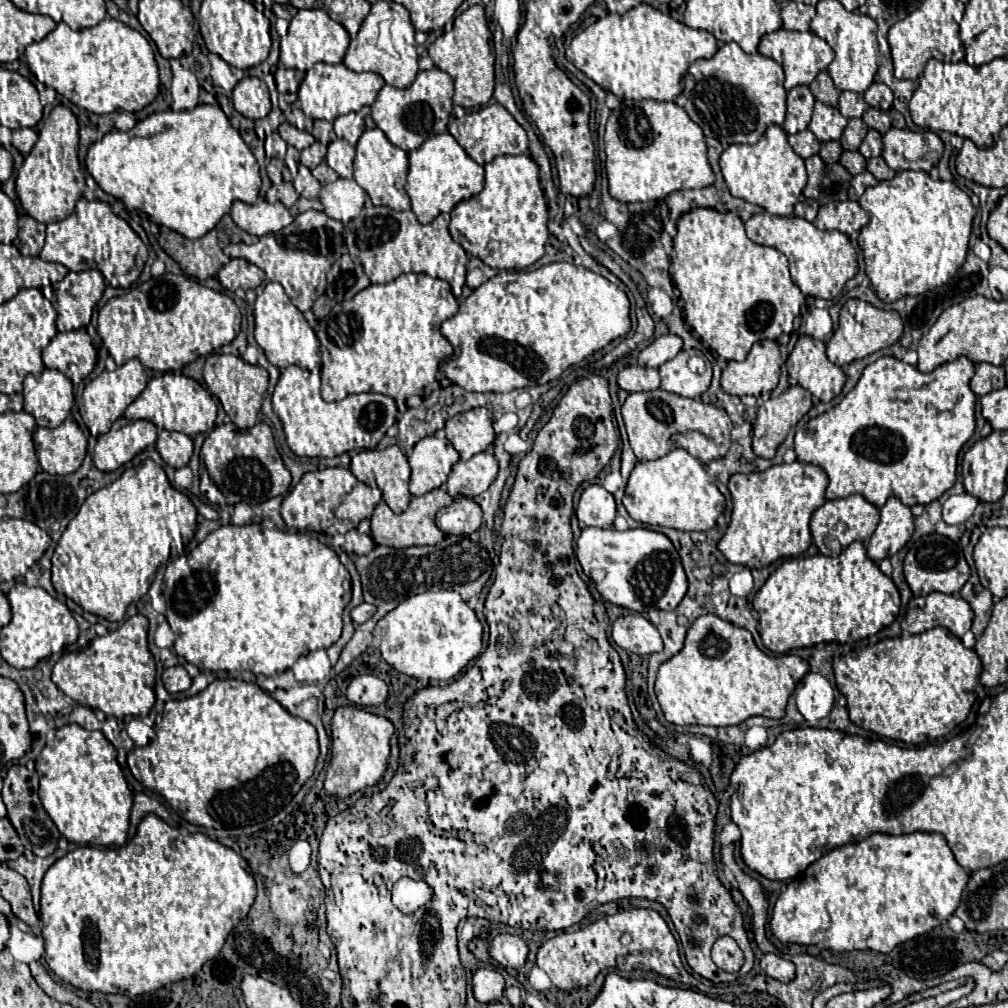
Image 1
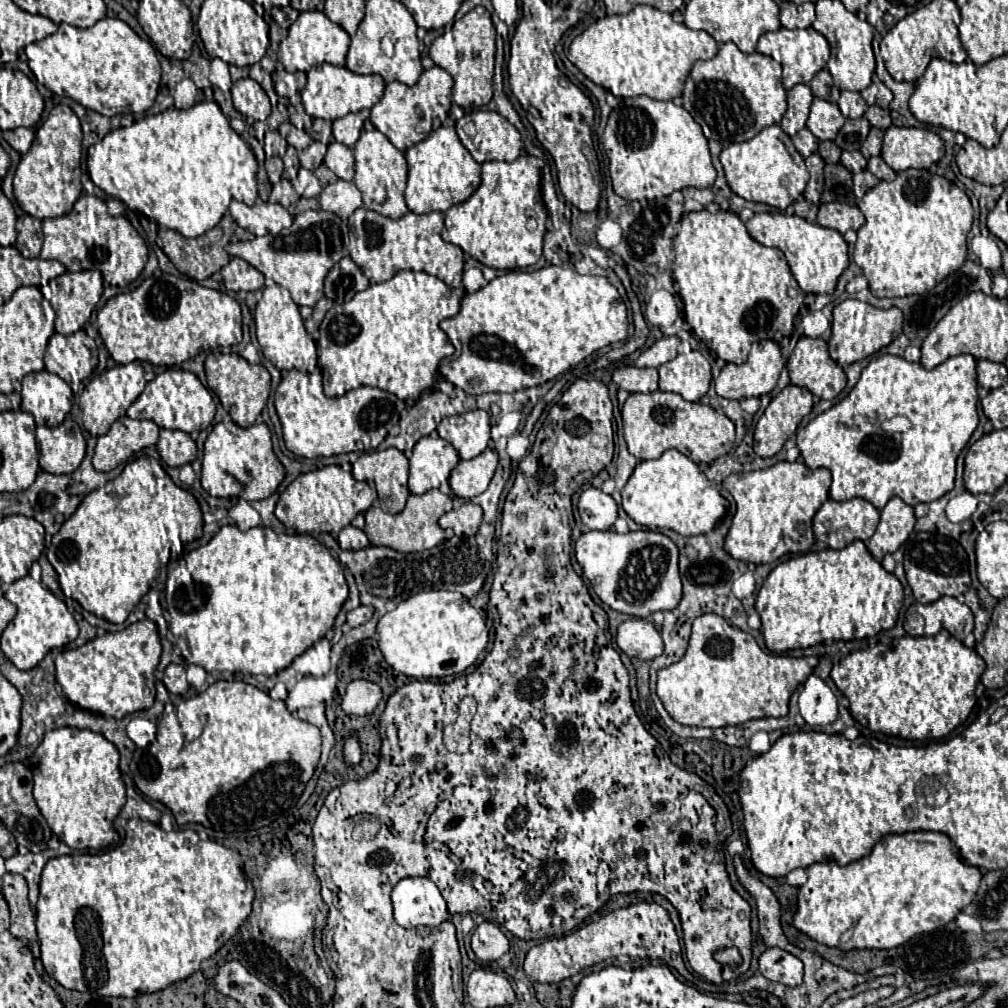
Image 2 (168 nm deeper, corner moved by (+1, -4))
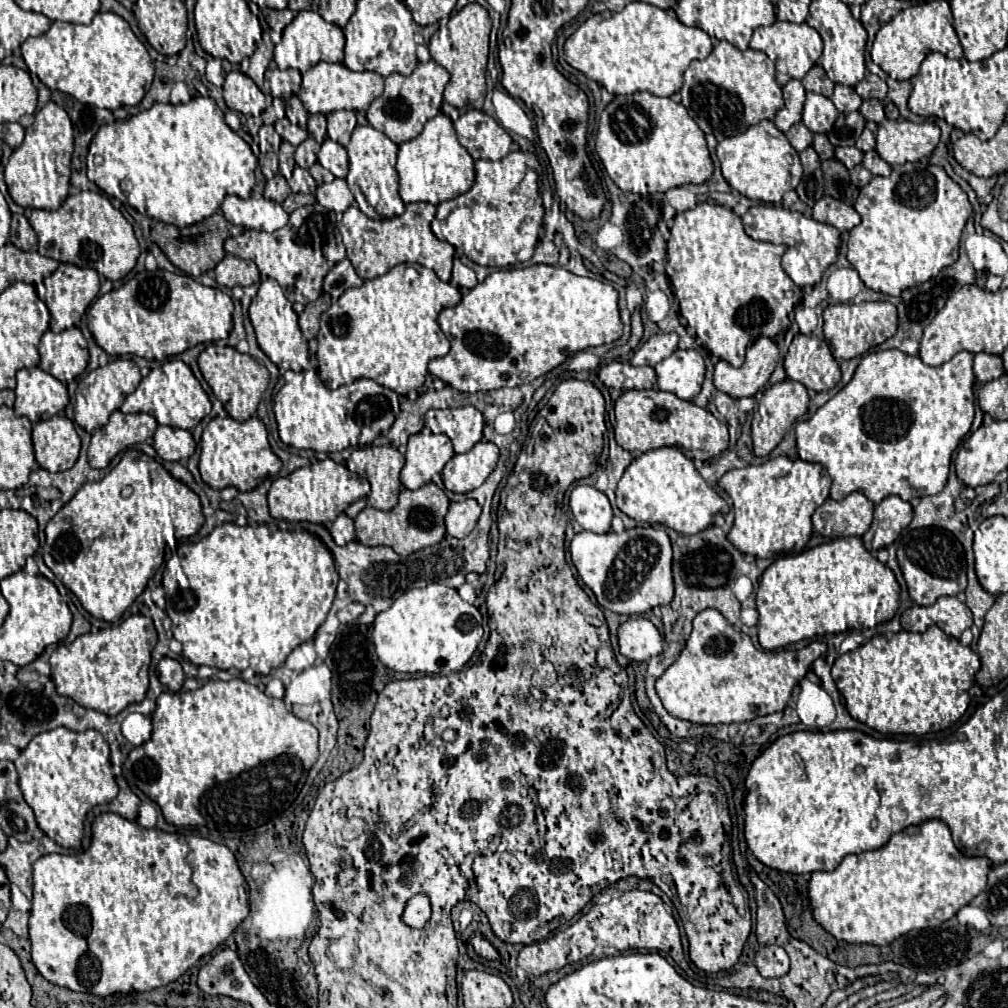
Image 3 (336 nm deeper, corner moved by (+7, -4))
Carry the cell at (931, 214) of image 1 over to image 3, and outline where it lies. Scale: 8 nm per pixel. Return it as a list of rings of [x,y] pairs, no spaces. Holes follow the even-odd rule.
[[[927,160],[893,166],[889,178],[873,176],[873,180],[861,188],[859,198],[853,206],[861,216],[861,224],[851,230],[847,260],[859,272],[867,288],[889,296],[899,296],[905,288],[923,284],[929,278],[937,276],[943,268],[951,266],[959,258],[961,232],[973,212],[963,188],[953,182],[941,166],[933,166]]]

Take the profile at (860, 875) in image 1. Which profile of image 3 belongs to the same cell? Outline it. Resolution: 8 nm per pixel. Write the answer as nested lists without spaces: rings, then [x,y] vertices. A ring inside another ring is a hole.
[[[927,820],[891,836],[891,840],[871,852],[849,854],[833,872],[815,872],[809,880],[809,898],[815,920],[837,940],[849,944],[889,944],[909,930],[935,928],[953,918],[987,886],[991,864],[987,858],[969,858],[957,850],[943,820]]]

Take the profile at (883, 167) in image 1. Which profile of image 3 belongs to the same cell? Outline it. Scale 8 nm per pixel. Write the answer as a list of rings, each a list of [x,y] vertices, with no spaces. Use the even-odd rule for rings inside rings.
[[[865,152],[863,166],[865,166],[871,174],[879,174],[879,176],[889,176],[889,174],[891,174],[891,166],[889,166],[877,152]]]

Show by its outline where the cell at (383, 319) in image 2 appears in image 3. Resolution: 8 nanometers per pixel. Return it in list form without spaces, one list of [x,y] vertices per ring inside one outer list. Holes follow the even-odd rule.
[[[397,264],[387,274],[365,280],[361,288],[349,288],[337,300],[337,308],[321,316],[317,360],[323,384],[339,388],[357,378],[371,378],[397,394],[421,388],[429,360],[449,352],[449,340],[437,324],[437,314],[460,301],[459,288],[441,282],[421,264]]]

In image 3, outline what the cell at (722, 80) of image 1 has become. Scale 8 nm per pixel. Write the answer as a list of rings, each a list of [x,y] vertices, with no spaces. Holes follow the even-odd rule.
[[[725,40],[719,42],[705,60],[693,60],[689,64],[689,68],[685,70],[681,96],[683,96],[681,104],[689,110],[689,116],[697,122],[697,126],[705,134],[713,134],[717,140],[743,134],[749,126],[759,124],[761,120],[773,120],[775,112],[783,108],[781,86],[775,80],[775,64],[767,58],[767,54],[753,48],[747,48],[741,52]]]

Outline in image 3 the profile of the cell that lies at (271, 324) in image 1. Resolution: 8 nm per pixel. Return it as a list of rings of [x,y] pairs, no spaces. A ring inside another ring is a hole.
[[[267,278],[259,284],[259,292],[249,306],[249,318],[255,328],[259,348],[271,358],[271,362],[275,362],[281,368],[291,368],[293,372],[305,370],[305,366],[309,362],[307,342],[301,336],[301,330],[297,324],[297,314],[295,314],[291,302],[285,298],[281,286],[273,278]]]

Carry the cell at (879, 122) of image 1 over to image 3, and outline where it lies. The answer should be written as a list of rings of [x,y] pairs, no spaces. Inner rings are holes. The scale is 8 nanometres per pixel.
[[[871,98],[871,100],[863,100],[859,112],[867,118],[867,121],[877,122],[877,124],[883,122],[886,118],[883,102],[879,102],[879,100],[875,100],[875,98]]]

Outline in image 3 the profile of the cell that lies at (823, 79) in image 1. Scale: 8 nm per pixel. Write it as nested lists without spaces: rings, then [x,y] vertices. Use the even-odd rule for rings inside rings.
[[[815,64],[807,74],[805,78],[801,80],[805,90],[807,92],[815,92],[815,94],[823,94],[827,98],[833,96],[833,82],[827,78],[827,74],[823,72],[823,66]]]

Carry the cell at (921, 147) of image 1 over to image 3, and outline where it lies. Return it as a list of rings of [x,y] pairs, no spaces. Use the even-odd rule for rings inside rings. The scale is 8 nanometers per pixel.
[[[883,120],[877,132],[877,154],[891,166],[919,162],[931,156],[939,142],[941,130],[935,122],[915,124],[909,120]]]

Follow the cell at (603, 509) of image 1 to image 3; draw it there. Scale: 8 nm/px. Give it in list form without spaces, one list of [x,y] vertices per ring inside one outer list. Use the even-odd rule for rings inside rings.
[[[575,486],[569,498],[569,508],[573,518],[581,524],[583,530],[605,534],[611,530],[611,504],[609,498],[593,486]]]

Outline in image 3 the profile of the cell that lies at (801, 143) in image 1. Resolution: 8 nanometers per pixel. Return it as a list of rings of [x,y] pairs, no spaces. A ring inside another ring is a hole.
[[[799,122],[799,124],[795,124],[795,126],[789,128],[787,138],[789,138],[791,146],[793,146],[797,152],[803,152],[807,146],[811,146],[811,142],[813,142],[813,132],[811,132],[803,122]]]

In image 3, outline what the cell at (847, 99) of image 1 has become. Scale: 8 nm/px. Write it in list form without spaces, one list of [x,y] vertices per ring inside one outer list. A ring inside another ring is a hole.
[[[837,84],[837,86],[835,86],[835,92],[833,92],[833,96],[831,96],[831,102],[835,104],[835,108],[837,108],[839,112],[847,114],[847,112],[855,112],[855,110],[861,106],[863,100],[859,98],[859,94],[857,94],[851,86]]]

